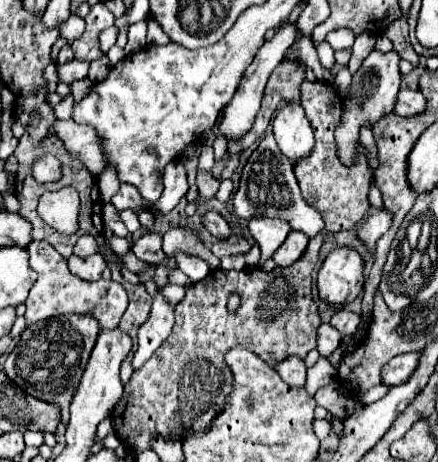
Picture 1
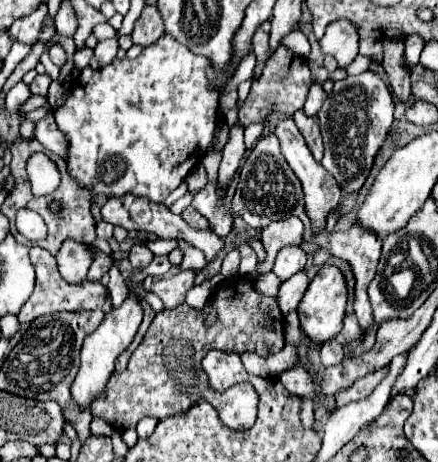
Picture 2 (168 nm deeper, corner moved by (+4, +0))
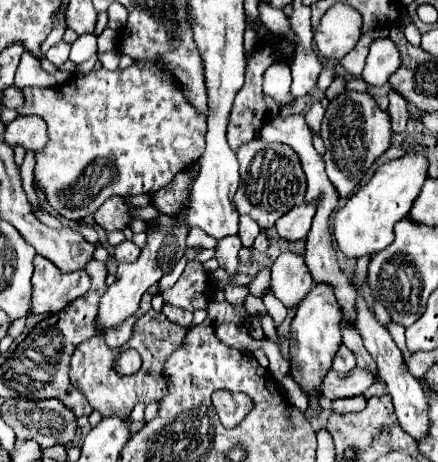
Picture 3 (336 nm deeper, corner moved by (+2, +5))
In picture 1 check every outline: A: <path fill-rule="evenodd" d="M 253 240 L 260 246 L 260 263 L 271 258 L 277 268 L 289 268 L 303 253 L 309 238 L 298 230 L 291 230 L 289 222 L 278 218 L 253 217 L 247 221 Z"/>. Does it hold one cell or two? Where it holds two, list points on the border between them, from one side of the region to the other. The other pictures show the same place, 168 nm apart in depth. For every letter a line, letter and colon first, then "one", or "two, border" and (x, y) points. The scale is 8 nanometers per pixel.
A: two, border (291, 230), (272, 254), (271, 258)

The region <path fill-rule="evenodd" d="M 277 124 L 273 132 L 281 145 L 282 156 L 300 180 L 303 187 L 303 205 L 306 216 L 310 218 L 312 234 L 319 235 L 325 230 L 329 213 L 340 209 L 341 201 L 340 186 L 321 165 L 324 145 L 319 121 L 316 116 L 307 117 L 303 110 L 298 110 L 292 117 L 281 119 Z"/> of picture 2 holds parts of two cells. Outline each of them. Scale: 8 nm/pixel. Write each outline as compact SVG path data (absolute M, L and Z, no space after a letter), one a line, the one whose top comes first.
M298 110L298 112L293 113L292 118L296 127L298 127L298 130L300 130L300 133L304 136L315 161L321 162L324 152L324 145L318 119L316 116L307 117L303 110Z
M292 117L281 119L275 126L274 134L281 145L282 156L286 158L286 162L300 180L303 187L303 205L306 211L306 216L310 218L312 234L319 235L325 230L326 218L331 211L340 209L341 190L340 186L330 176L330 173L322 167L321 162L316 162L312 156L310 148L306 143L304 136L296 127Z

